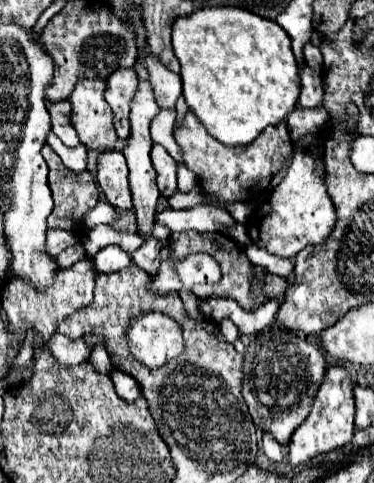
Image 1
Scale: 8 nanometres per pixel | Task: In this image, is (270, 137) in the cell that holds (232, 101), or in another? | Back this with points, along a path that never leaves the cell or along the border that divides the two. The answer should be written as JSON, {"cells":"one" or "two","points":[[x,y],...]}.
{"cells":"two","points":[[239,146],[249,145],[254,139],[258,138],[258,135],[266,127],[278,125],[280,121],[286,120]]}

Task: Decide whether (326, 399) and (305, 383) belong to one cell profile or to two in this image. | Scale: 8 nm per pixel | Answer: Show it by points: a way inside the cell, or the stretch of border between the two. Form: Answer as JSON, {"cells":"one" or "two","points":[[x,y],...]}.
{"cells":"two","points":[[287,445],[294,431],[308,418],[312,403],[318,394],[319,386],[323,383],[323,378],[329,365]]}

